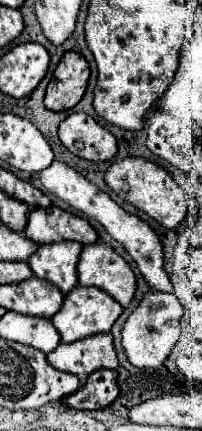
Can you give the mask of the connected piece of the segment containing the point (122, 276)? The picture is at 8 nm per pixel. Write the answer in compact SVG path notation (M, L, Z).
M94 243L82 249L78 261L78 283L106 291L122 307L128 307L136 291L134 271L106 243Z

